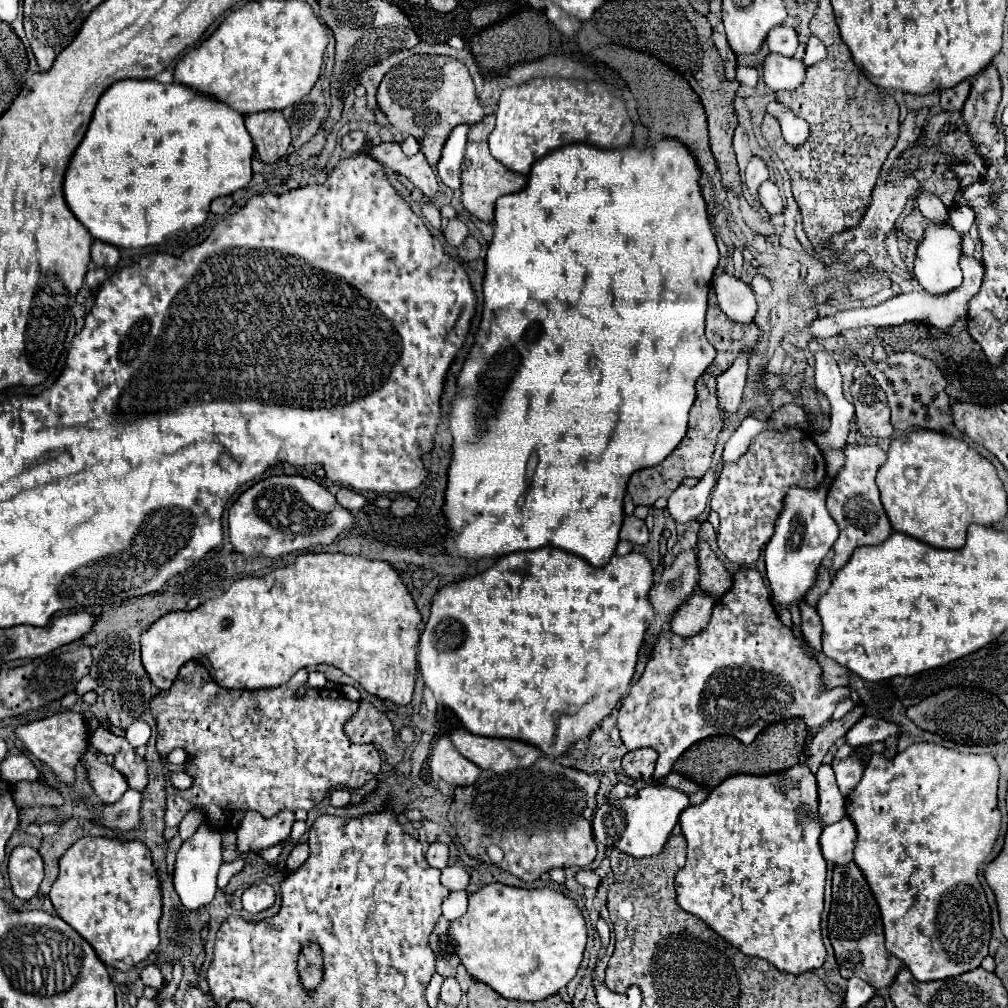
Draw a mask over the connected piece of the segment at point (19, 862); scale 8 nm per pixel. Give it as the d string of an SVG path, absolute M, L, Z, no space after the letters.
M18 846L12 850L8 860L8 876L12 892L20 900L30 900L44 878L44 862L38 850L30 846Z

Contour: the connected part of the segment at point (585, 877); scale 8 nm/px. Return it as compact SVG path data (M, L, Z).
M580 870L580 872L576 874L576 880L578 880L578 883L582 884L582 886L586 886L586 888L596 888L596 886L600 884L600 878L598 878L592 870Z

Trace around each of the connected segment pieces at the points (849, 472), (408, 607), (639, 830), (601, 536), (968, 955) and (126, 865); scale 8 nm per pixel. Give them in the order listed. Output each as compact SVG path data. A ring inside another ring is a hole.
M856 444L844 448L844 466L836 472L832 486L828 490L828 510L840 528L840 536L834 542L836 556L830 574L840 570L848 562L854 548L864 544L880 544L892 534L892 526L882 508L878 486L874 482L876 472L884 462L886 462L886 452L876 444Z
M300 554L294 564L274 570L264 578L236 580L220 598L196 610L170 612L156 620L140 638L142 664L152 684L168 690L178 670L188 660L200 660L222 688L260 690L288 682L300 668L332 664L354 678L368 694L400 706L412 700L416 676L420 614L398 572L380 560L346 554Z
M648 784L638 790L636 796L622 798L622 800L608 800L604 802L594 816L592 828L598 842L612 846L620 852L626 852L634 858L654 856L666 844L678 816L690 806L690 800L678 788L668 788L664 784Z
M660 138L652 148L644 150L632 144L616 150L600 150L592 144L566 144L548 152L548 156L532 166L524 190L500 196L496 202L494 238L486 254L484 314L474 348L458 376L460 394L452 402L450 432L454 436L454 456L448 470L444 504L444 516L450 526L450 538L446 540L448 554L494 558L518 550L552 546L568 550L596 568L608 564L616 552L618 532L624 520L624 492L630 476L640 468L660 464L686 436L688 410L696 398L694 384L716 356L714 346L704 336L704 320L718 262L720 254L700 188L700 166L684 150L680 140ZM534 452L538 454L538 464L532 480L528 480L526 466ZM584 496L588 496L588 512L584 512Z
M920 742L898 752L894 760L874 754L860 784L846 798L846 812L858 830L854 862L864 872L880 906L886 948L908 966L918 982L970 972L988 956L992 918L978 870L1000 832L996 790L998 764L992 756L962 754L940 744Z
M84 836L74 842L60 858L60 872L50 888L50 902L56 914L64 918L96 950L98 958L116 970L128 972L160 944L158 920L162 914L162 898L158 876L150 850L140 840Z

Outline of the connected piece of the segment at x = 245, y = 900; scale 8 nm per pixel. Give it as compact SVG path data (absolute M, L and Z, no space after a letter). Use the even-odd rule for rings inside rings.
M254 884L242 894L242 908L250 914L258 914L268 910L274 904L274 890L270 884Z

